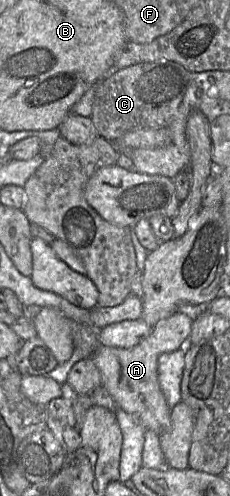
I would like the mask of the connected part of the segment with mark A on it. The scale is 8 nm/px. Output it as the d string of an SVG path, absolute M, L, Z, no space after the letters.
M177 311L168 318L160 320L150 335L138 345L127 349L101 345L90 357L101 374L102 386L118 407L133 418L137 418L147 430L152 430L158 435L167 431L171 425L171 408L158 381L158 358L163 353L185 347L189 341L192 325L193 320L190 317Z

